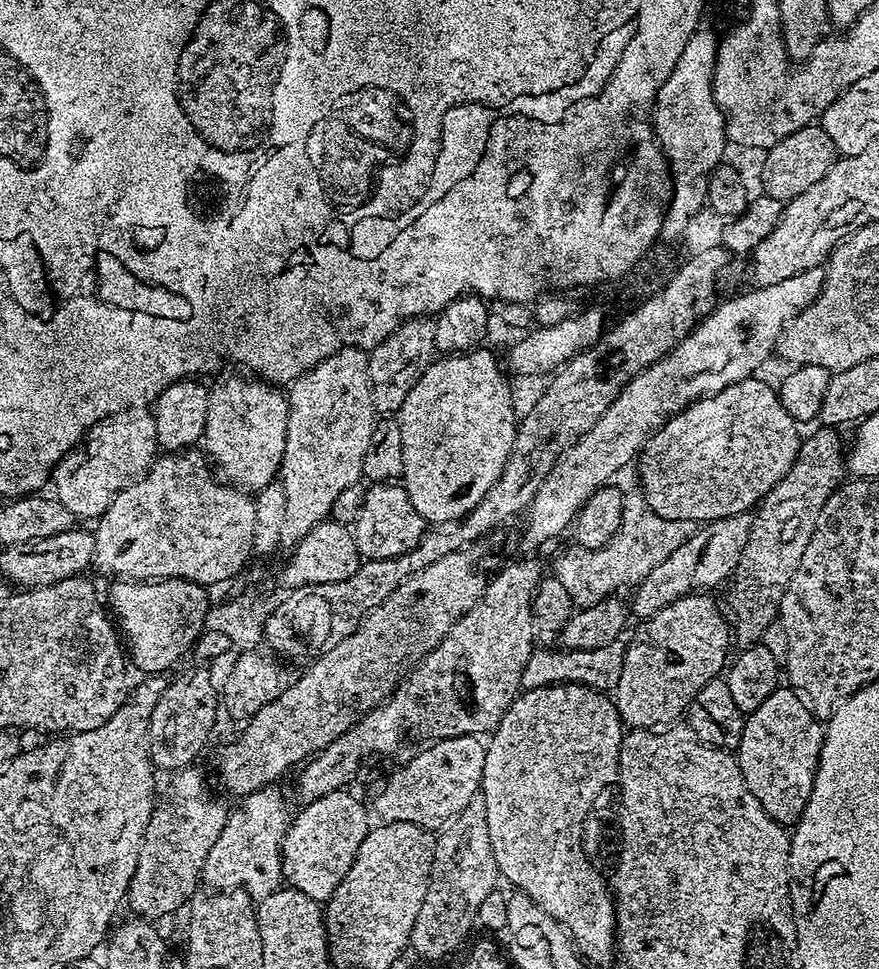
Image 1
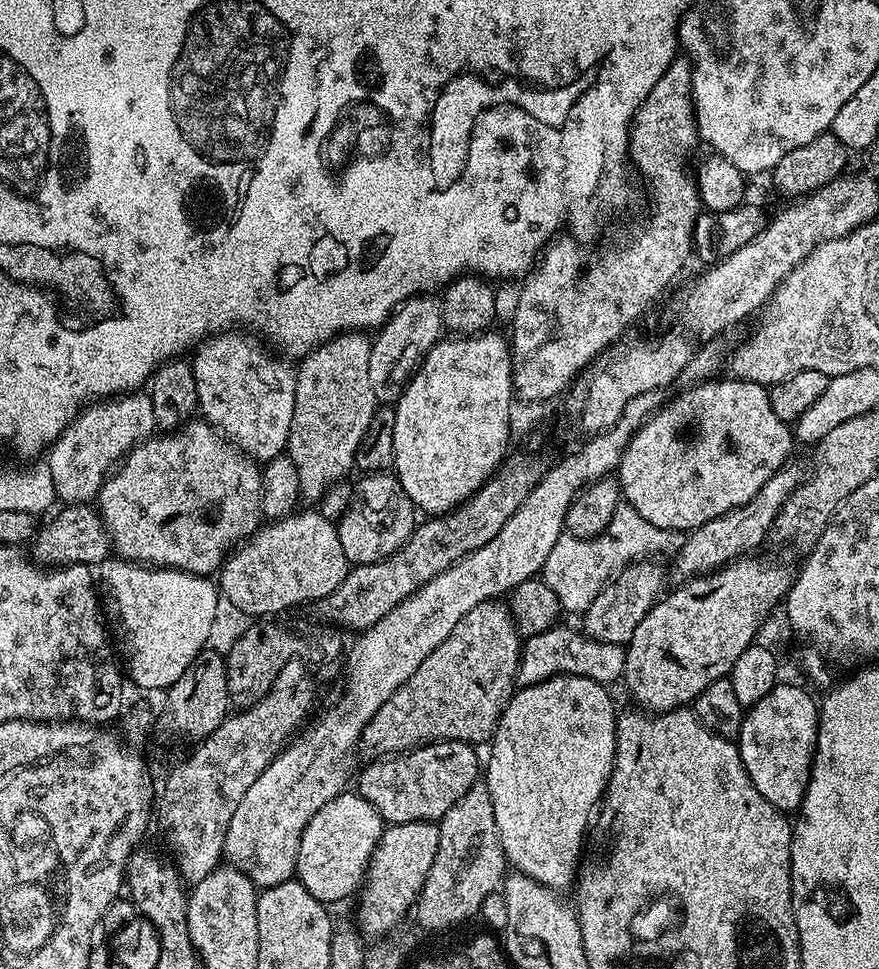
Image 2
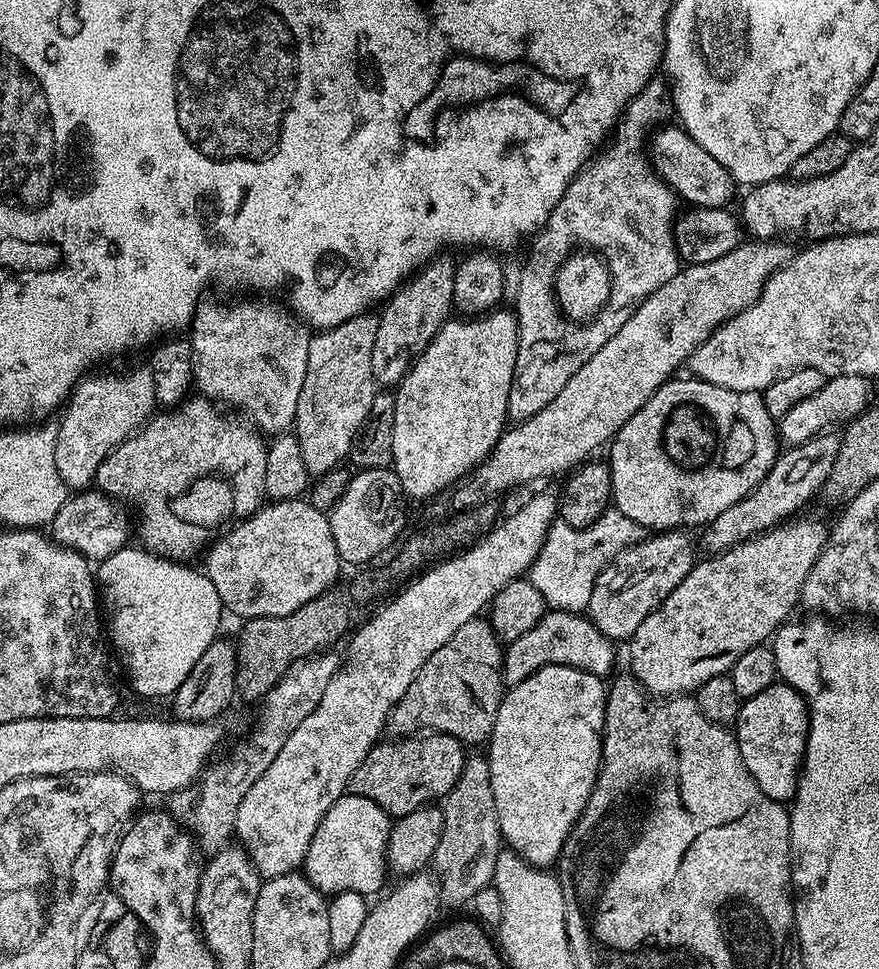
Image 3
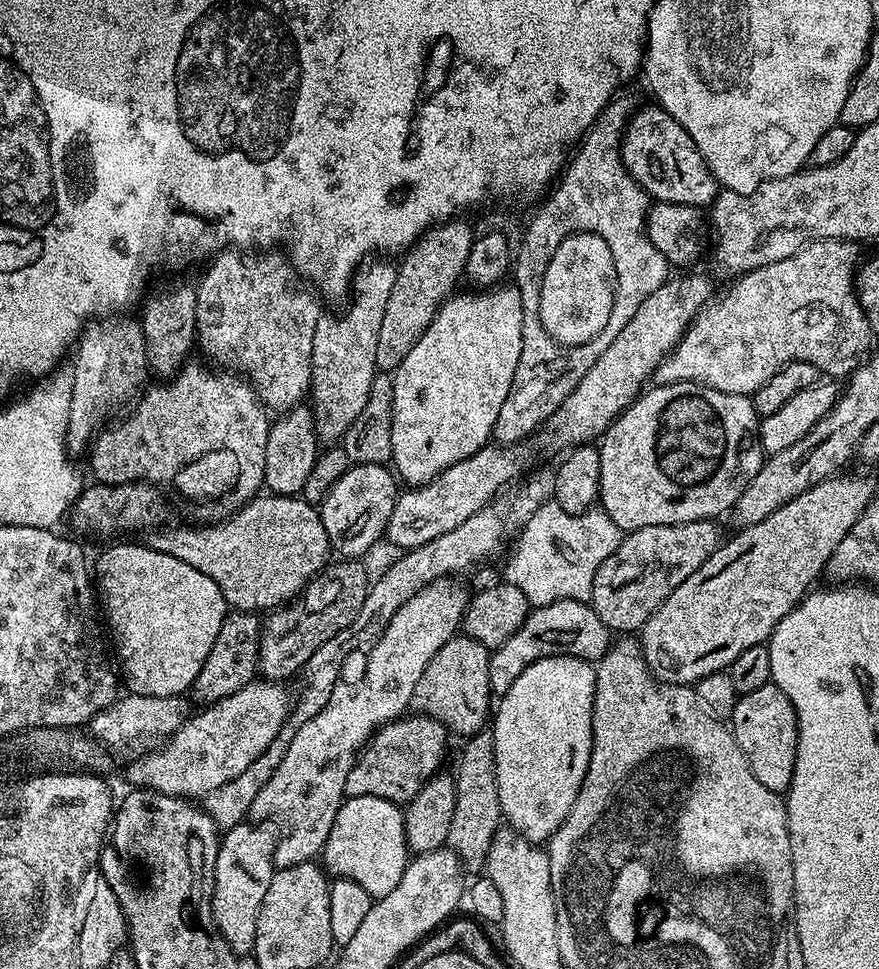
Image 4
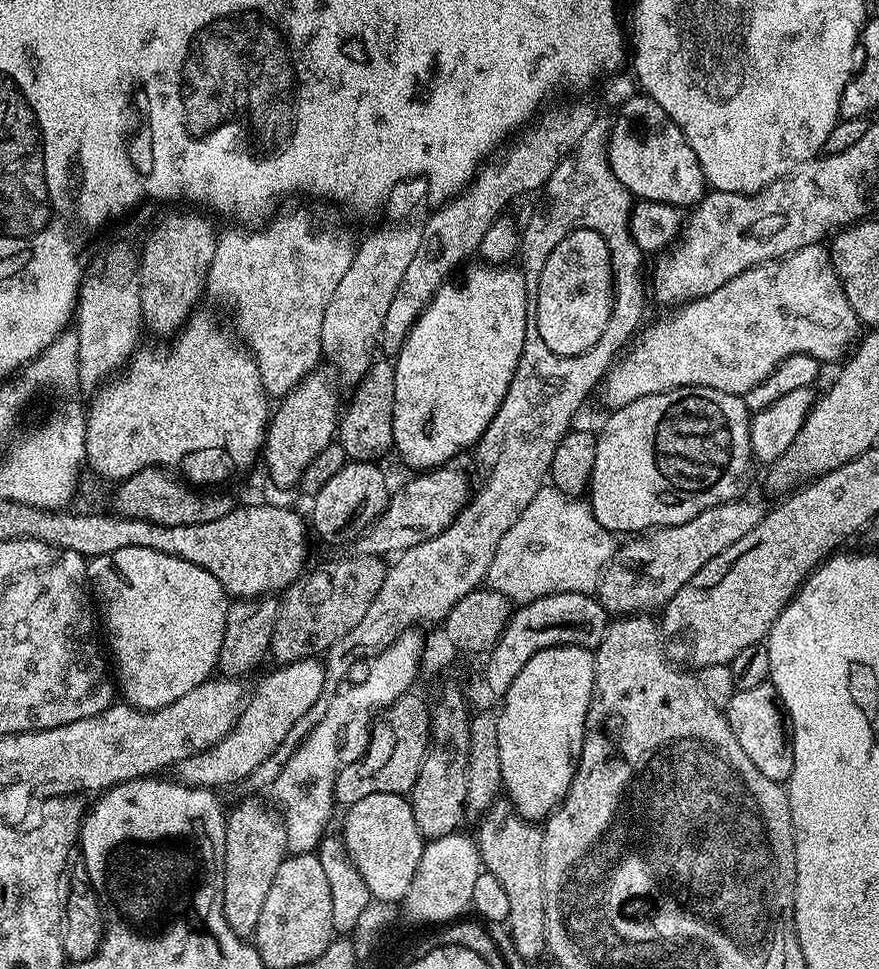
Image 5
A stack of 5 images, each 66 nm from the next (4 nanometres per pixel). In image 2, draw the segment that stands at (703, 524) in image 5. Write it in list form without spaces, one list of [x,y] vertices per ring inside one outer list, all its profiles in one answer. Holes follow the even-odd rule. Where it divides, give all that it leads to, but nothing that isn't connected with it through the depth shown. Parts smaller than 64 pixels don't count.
[[[645,558],[633,562],[620,569],[604,588],[590,602],[590,606],[582,614],[582,631],[584,635],[592,637],[598,642],[627,645],[628,639],[638,630],[638,622],[646,618],[646,614],[661,599],[664,588],[664,568],[660,562],[653,562]]]

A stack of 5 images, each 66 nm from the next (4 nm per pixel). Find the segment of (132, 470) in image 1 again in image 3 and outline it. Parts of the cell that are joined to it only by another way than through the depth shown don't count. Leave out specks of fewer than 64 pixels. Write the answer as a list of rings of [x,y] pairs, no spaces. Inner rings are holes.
[[[151,367],[132,368],[129,372],[95,372],[77,382],[56,429],[55,465],[69,490],[87,489],[95,481],[104,459],[123,440],[140,431],[158,408]]]

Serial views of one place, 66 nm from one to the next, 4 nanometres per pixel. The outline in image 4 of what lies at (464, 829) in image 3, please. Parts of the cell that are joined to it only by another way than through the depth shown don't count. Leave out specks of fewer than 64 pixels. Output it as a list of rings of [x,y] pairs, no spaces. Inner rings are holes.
[[[483,730],[467,737],[460,752],[460,765],[454,771],[456,798],[454,819],[450,822],[447,847],[460,857],[465,869],[485,867],[490,842],[502,827],[500,803],[498,802],[498,778],[494,758],[494,738],[491,731]]]

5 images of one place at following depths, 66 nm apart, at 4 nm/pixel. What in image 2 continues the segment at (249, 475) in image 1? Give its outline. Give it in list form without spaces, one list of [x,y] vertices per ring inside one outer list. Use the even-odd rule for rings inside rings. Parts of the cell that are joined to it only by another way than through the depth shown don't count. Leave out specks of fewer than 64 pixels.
[[[225,330],[215,336],[210,336],[205,339],[204,343],[195,349],[194,355],[191,357],[192,373],[196,379],[198,386],[198,412],[203,419],[207,420],[217,432],[221,433],[229,444],[236,445],[241,452],[251,456],[257,462],[267,462],[281,455],[288,447],[288,439],[290,438],[290,422],[294,422],[294,394],[296,393],[296,368],[293,365],[288,365],[287,359],[279,360],[276,356],[271,356],[262,345],[261,341],[255,335],[249,334],[244,330]]]

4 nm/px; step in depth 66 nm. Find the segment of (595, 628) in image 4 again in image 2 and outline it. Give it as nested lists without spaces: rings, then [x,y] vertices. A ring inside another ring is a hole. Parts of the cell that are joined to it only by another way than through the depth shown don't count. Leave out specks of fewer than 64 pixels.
[[[555,626],[544,633],[536,633],[523,641],[520,649],[520,665],[516,671],[516,683],[520,686],[546,682],[555,676],[581,676],[597,680],[605,686],[619,681],[624,674],[626,648],[623,644],[598,642],[583,631]]]

